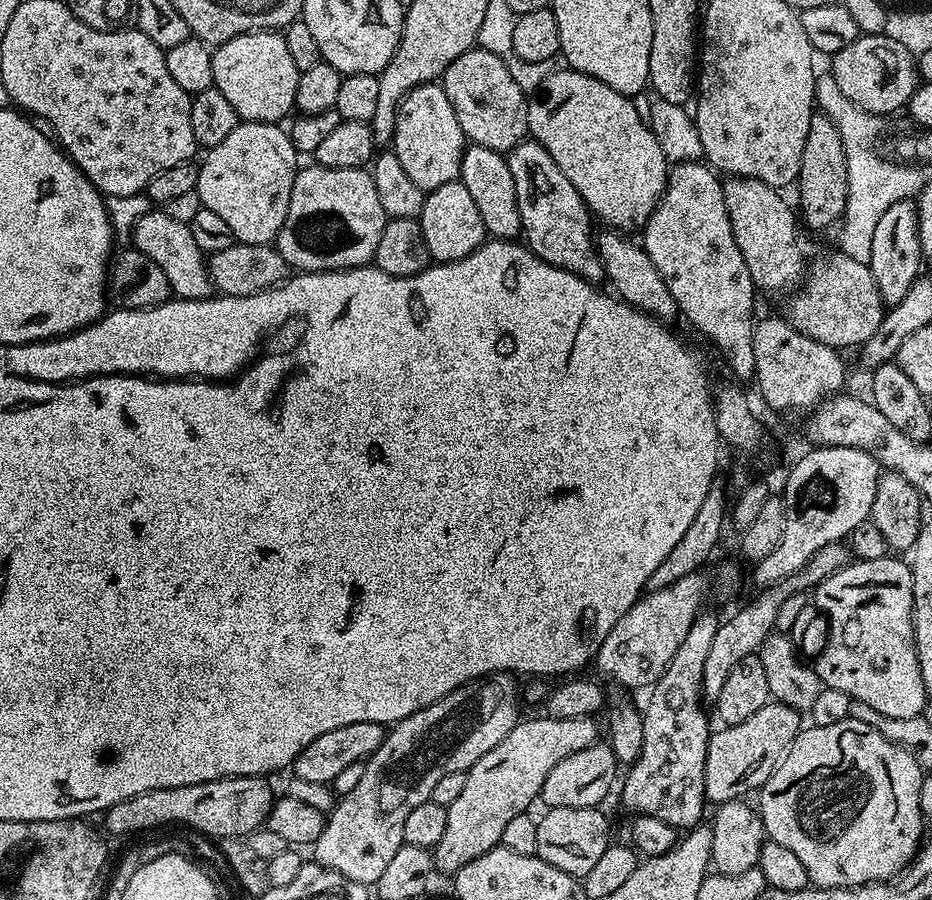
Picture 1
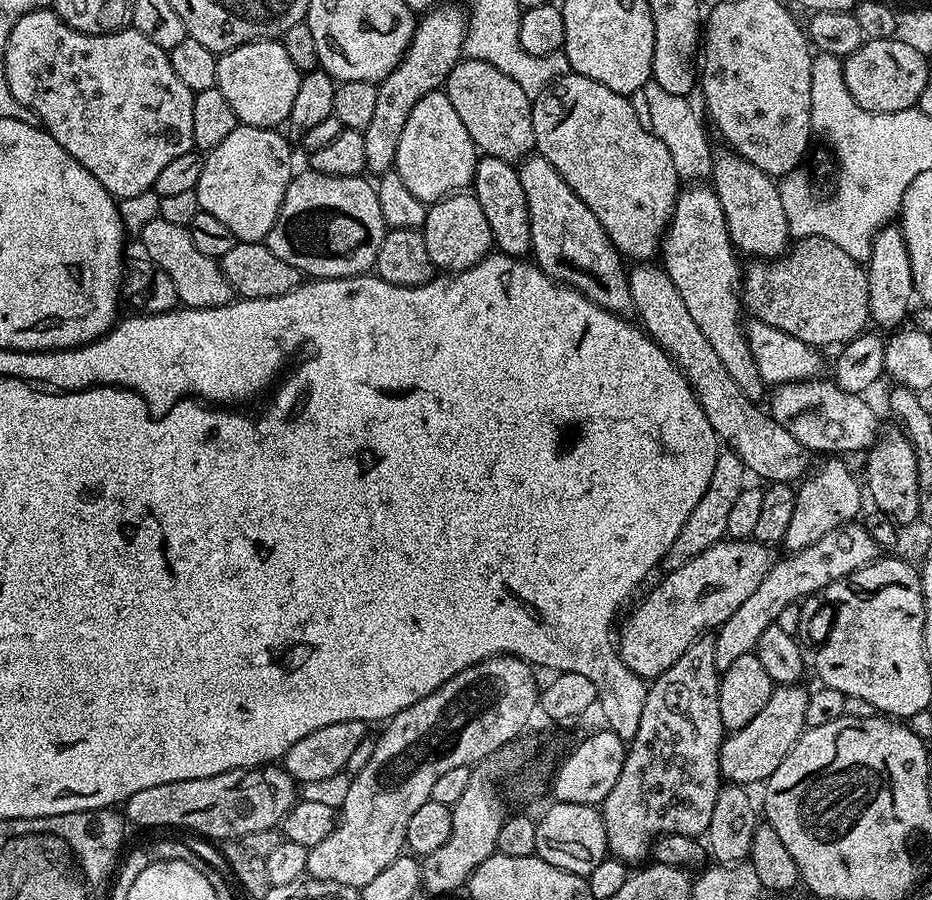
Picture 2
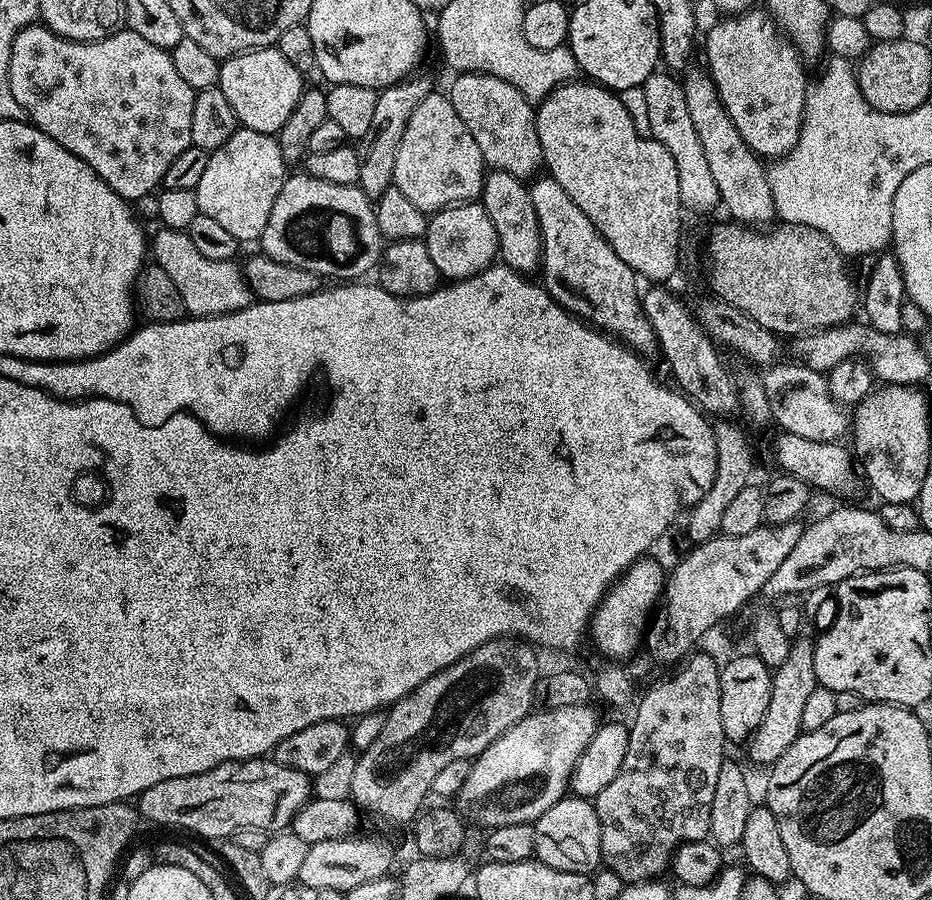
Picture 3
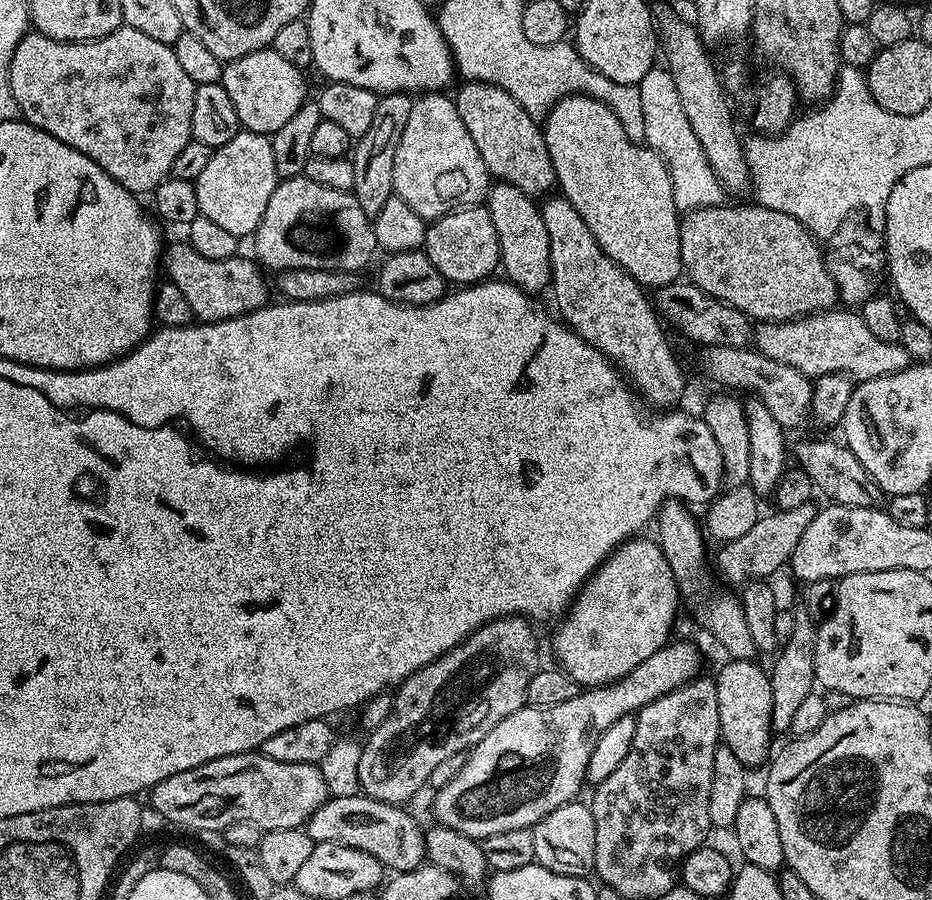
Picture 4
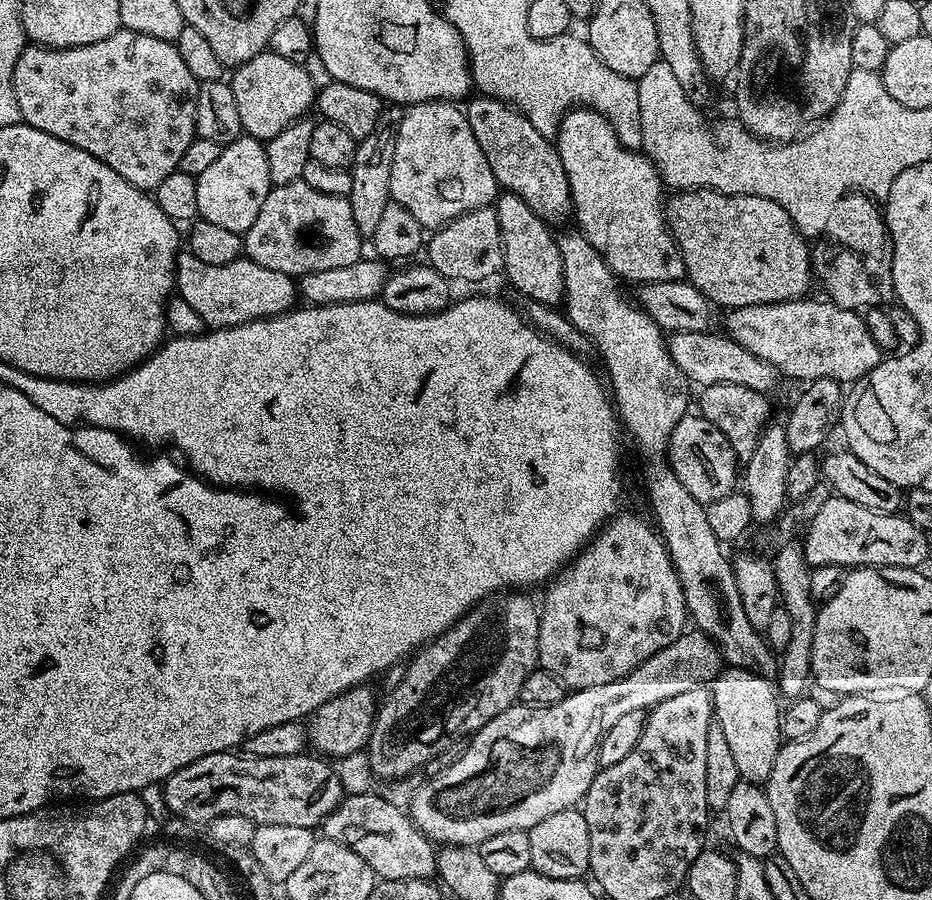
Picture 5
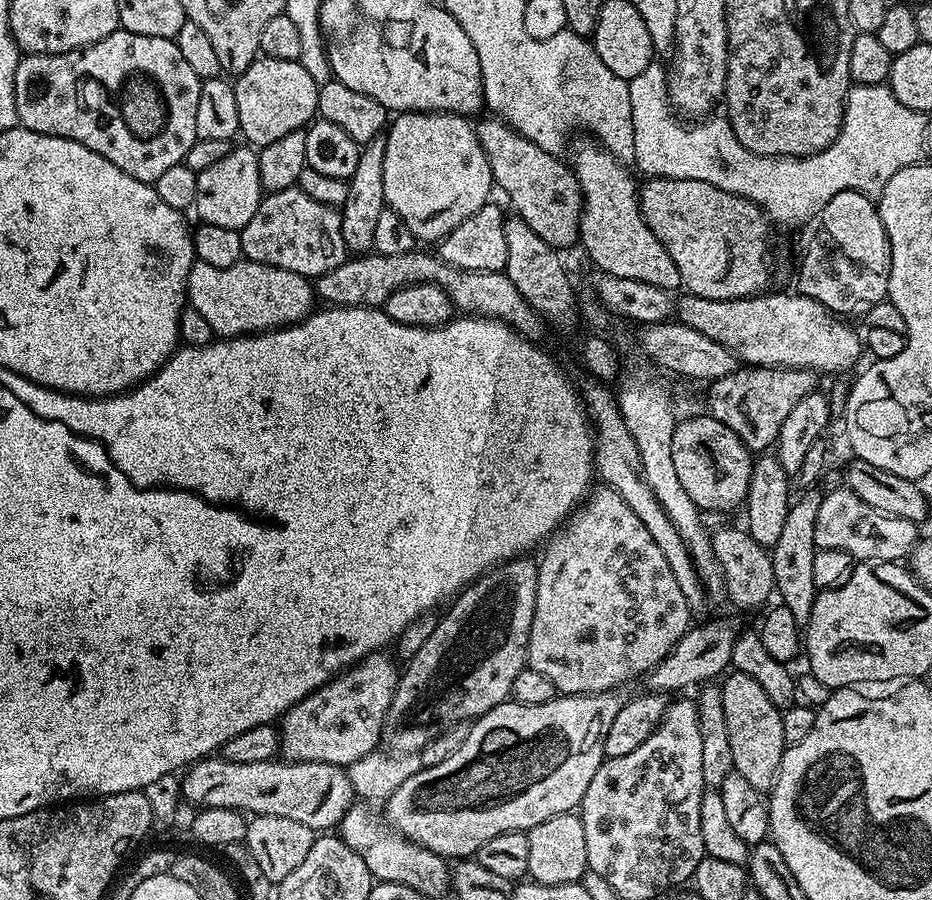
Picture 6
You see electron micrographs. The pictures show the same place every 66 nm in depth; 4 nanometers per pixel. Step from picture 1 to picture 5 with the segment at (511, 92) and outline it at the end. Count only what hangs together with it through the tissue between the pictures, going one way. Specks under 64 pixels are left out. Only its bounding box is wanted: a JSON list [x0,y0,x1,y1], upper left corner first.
[466,95,572,222]

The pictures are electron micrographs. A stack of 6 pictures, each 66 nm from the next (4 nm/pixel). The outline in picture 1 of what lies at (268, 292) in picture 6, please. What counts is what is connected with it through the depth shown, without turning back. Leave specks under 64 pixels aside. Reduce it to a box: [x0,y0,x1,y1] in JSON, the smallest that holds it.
[132,210,213,300]

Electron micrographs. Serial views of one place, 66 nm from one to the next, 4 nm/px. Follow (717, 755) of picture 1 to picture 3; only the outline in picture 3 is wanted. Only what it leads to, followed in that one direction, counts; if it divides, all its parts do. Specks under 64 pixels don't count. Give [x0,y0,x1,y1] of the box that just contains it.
[746,634,817,766]

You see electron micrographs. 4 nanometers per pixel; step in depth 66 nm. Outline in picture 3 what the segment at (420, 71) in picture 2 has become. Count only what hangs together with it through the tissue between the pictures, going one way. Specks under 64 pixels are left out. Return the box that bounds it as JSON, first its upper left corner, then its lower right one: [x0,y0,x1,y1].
[356,74,434,198]

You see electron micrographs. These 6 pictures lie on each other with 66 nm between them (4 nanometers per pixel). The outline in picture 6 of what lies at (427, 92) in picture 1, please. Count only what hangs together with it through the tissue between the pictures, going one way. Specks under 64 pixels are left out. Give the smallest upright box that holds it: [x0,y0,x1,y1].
[382,112,494,242]

